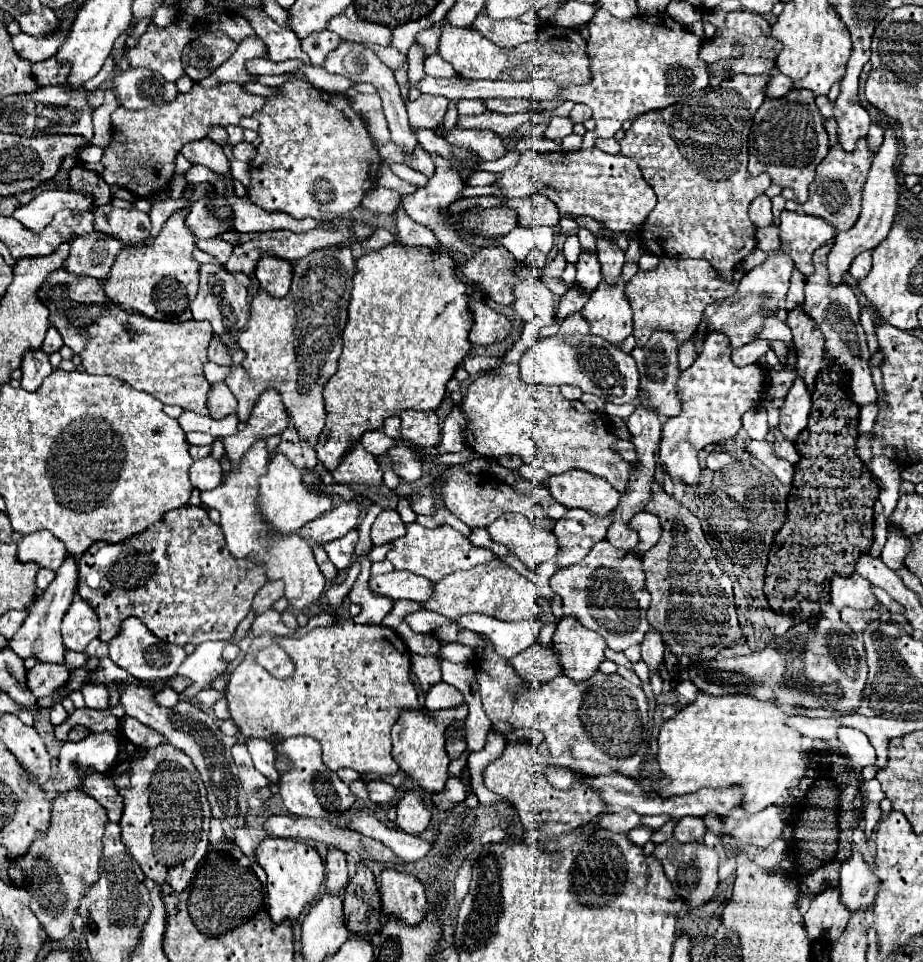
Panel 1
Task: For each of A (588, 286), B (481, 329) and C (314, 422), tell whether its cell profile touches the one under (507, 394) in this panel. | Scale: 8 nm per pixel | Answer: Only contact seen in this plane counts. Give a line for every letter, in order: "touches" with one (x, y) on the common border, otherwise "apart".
A: apart
B: apart
C: apart

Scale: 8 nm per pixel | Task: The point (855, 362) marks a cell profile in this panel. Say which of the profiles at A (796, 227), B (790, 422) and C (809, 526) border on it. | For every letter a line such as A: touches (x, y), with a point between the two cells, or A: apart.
A: touches (813, 254)
B: apart
C: touches (842, 383)

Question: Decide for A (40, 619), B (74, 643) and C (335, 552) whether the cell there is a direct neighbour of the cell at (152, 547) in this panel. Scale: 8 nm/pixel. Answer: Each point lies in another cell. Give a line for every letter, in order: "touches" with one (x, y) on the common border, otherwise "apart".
A: touches (77, 577)
B: touches (92, 610)
C: apart

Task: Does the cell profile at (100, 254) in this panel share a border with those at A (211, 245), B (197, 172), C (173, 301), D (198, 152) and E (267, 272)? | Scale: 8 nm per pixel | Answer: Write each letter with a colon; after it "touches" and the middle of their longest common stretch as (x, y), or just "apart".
A: apart
B: apart
C: touches (113, 263)
D: apart
E: apart

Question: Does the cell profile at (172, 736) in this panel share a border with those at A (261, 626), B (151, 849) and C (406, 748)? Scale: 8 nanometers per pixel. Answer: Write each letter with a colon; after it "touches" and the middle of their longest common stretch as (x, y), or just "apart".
A: apart
B: touches (196, 770)
C: apart

